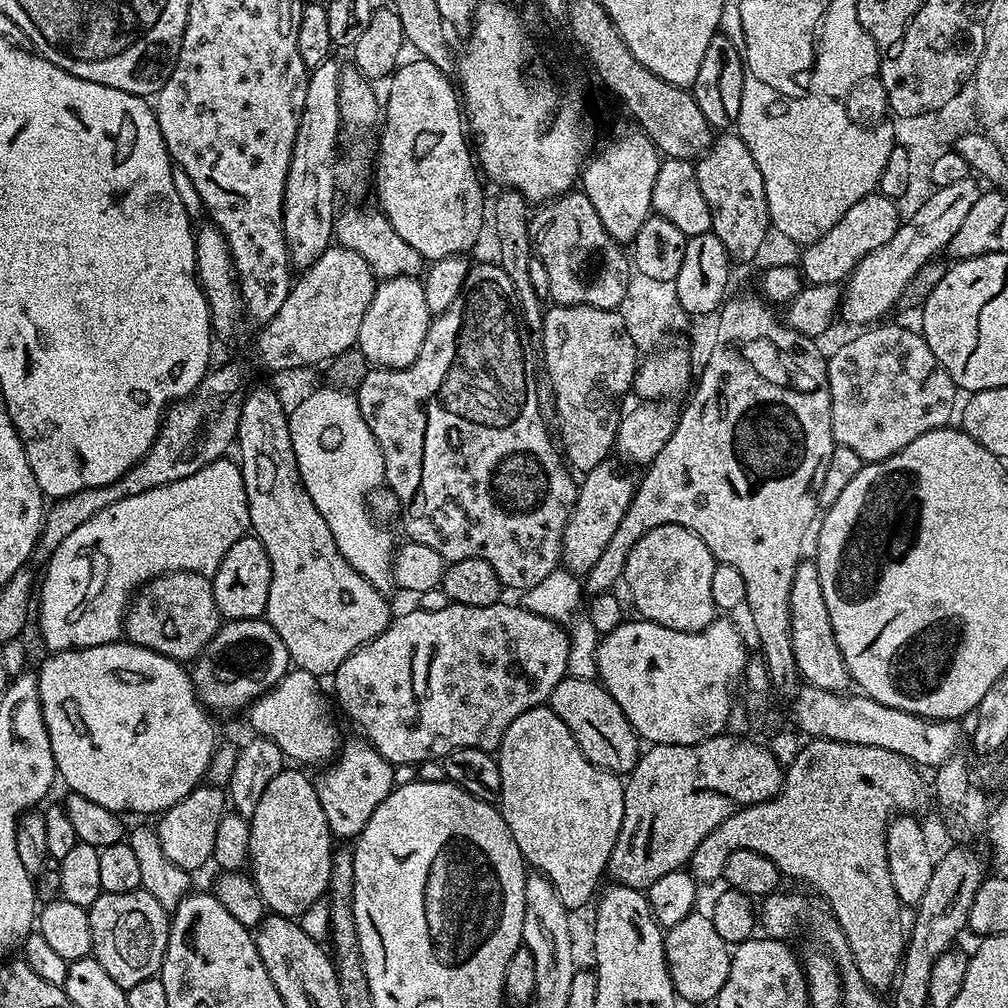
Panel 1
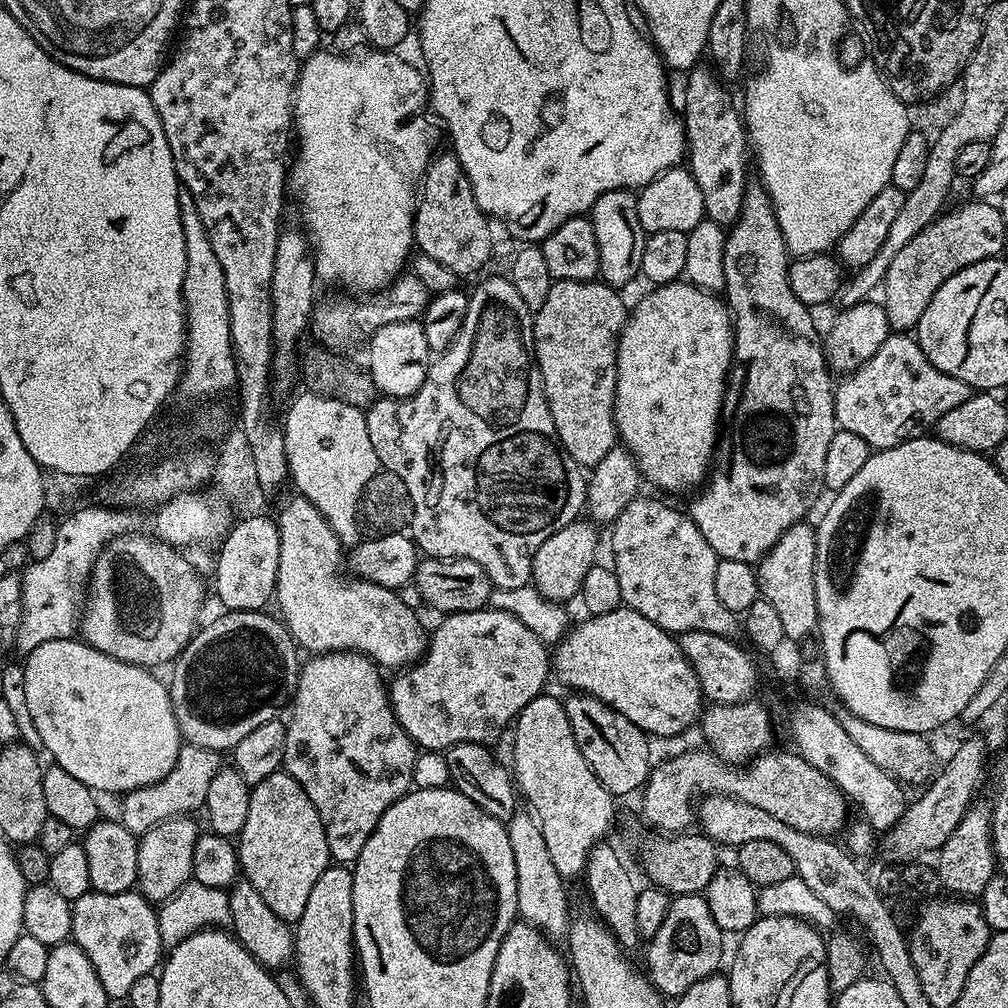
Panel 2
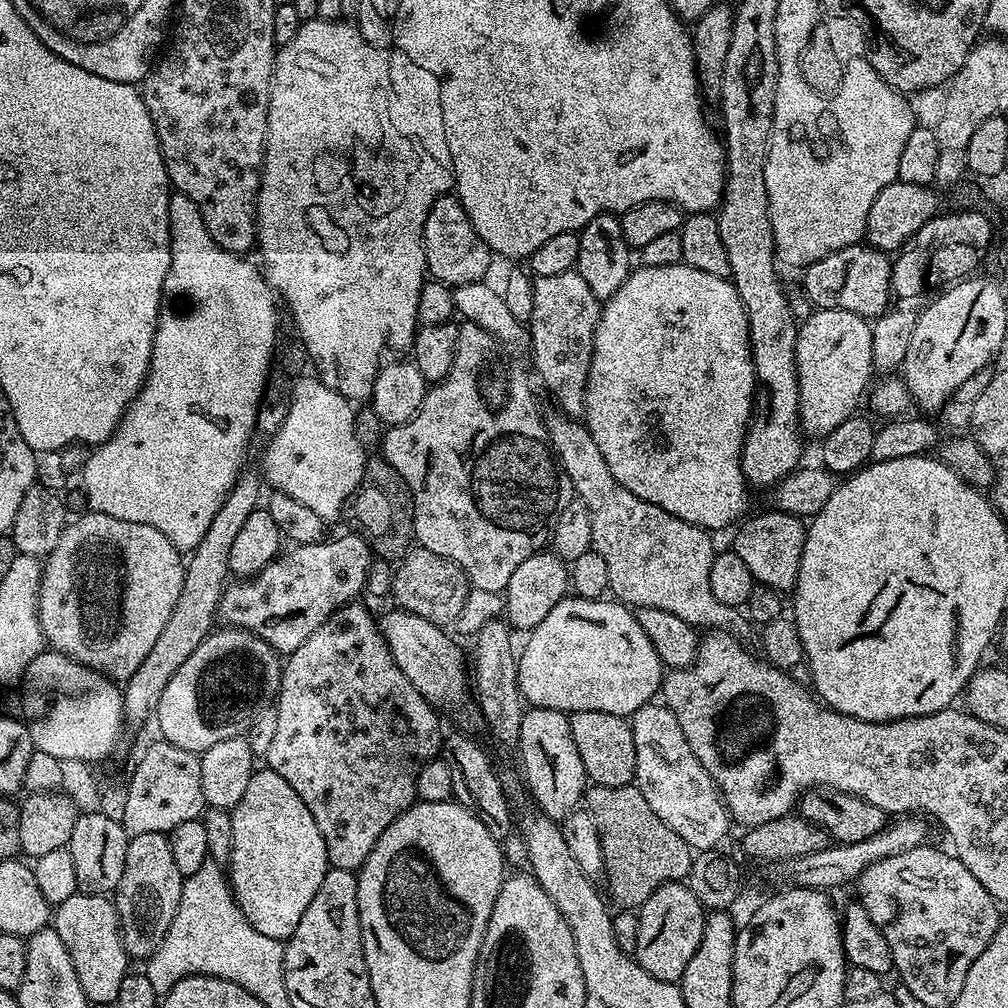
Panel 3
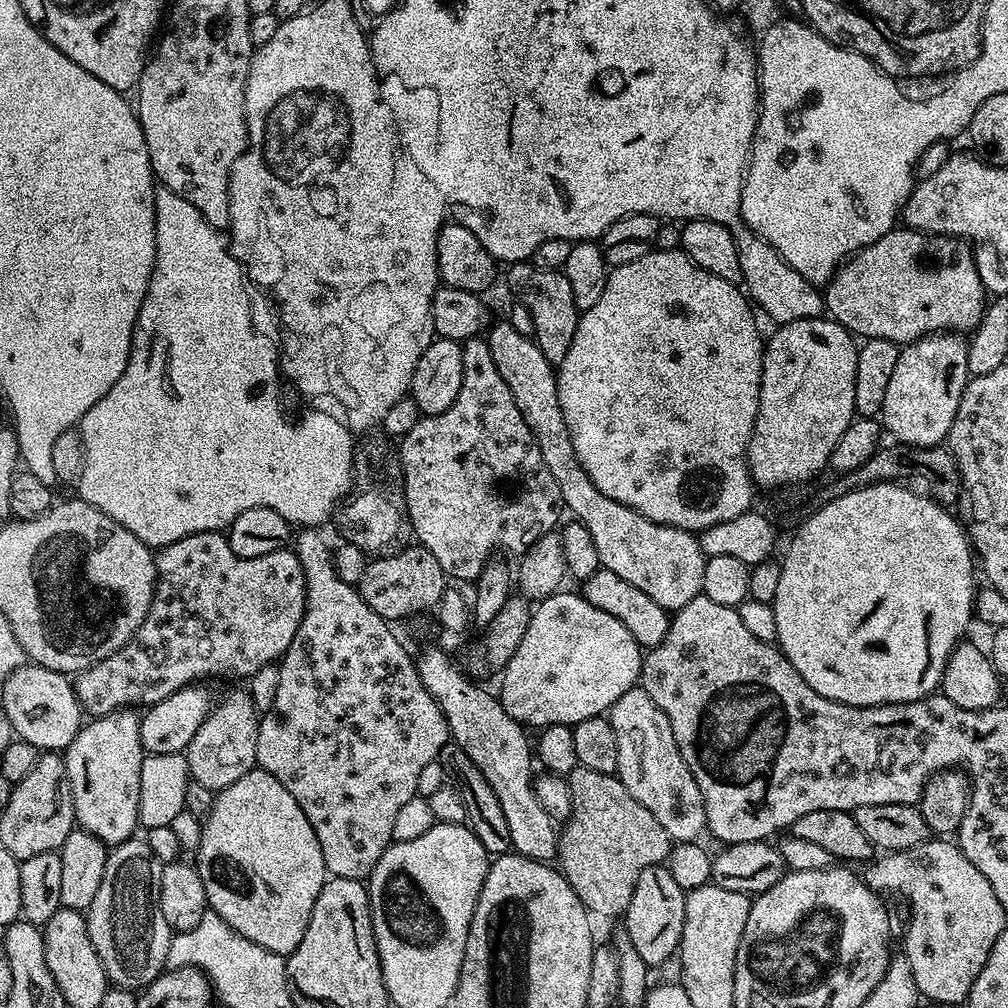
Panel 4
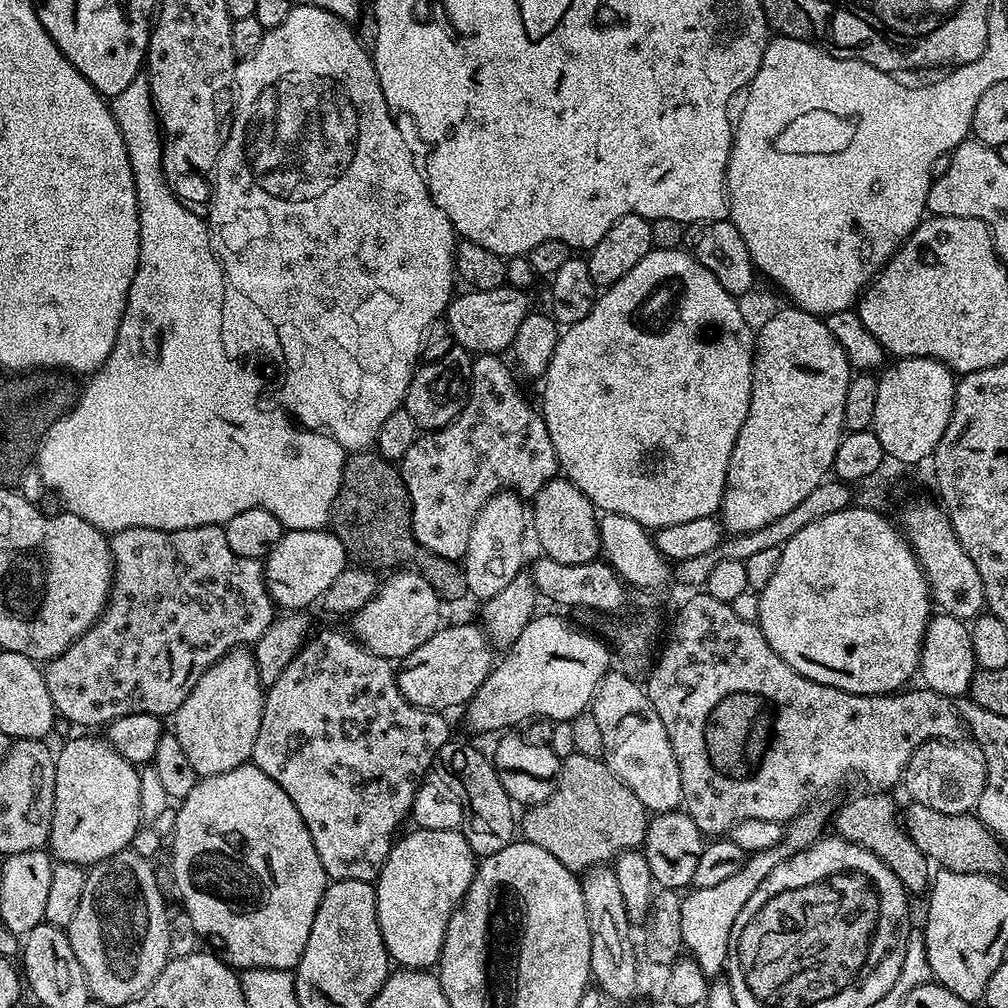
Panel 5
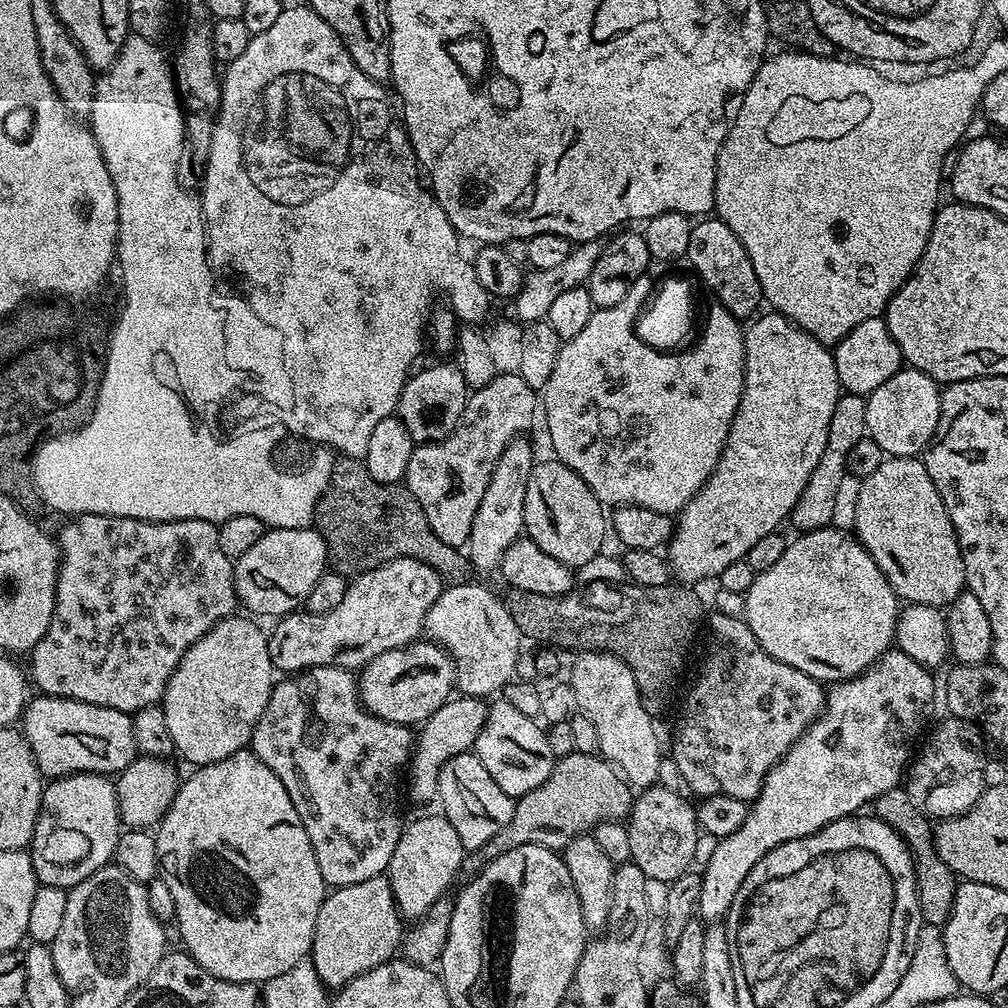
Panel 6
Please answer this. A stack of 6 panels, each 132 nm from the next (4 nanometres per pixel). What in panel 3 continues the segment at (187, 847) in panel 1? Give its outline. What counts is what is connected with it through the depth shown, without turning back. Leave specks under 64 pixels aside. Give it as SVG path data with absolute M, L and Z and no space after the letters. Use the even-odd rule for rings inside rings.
M165 833L138 834L129 839L126 846L126 870L122 870L122 882L118 882L116 887L114 903L120 919L122 946L133 961L147 961L162 944L162 938L166 938L166 930L170 930L170 922L178 910L183 884L184 877L178 874L178 865L174 862L174 854L170 854L170 844Z

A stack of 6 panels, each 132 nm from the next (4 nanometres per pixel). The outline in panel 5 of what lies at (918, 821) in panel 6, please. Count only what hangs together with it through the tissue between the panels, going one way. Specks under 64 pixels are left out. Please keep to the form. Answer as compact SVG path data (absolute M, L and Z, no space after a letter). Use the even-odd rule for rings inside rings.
M868 790L865 796L856 796L853 800L848 800L836 812L836 832L839 839L851 844L861 844L863 848L868 848L902 882L904 891L909 894L927 893L930 887L930 861L928 857L914 846L914 842L908 836L908 831L904 829L901 813L896 813L896 804L891 800L889 793L884 790Z

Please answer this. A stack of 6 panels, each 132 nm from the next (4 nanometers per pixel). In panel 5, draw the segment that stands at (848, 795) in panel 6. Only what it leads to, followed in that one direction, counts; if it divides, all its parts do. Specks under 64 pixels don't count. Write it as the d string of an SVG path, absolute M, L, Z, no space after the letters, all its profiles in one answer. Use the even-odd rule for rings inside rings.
M816 806L809 807L800 813L799 816L792 817L786 828L786 835L780 843L765 848L763 852L753 852L747 857L746 863L739 872L731 874L730 878L716 886L708 888L697 888L689 891L681 899L680 928L683 947L687 955L696 960L698 966L704 971L708 978L716 978L725 971L728 963L728 947L730 946L730 930L734 926L734 918L738 918L742 906L746 906L750 894L762 886L762 878L774 870L774 866L787 856L793 856L795 852L800 852L803 848L808 848L811 844L821 839L824 828L824 816L816 809Z

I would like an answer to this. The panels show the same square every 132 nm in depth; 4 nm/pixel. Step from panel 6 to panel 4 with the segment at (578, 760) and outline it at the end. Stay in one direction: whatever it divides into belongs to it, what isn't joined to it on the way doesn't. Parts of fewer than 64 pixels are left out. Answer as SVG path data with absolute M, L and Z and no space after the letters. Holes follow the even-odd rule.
M578 766L570 774L570 783L572 785L572 817L558 832L558 867L570 882L574 894L578 894L578 898L593 917L623 917L625 910L630 906L630 898L634 898L634 882L638 882L638 874L642 874L642 870L646 870L655 864L664 864L667 861L669 852L674 847L674 841L672 837L666 834L666 830L662 830L662 822L658 822L658 818L654 818L654 814L650 814L650 810L646 810L646 806L639 804L634 798L634 794L630 794L630 790L626 790L626 786L622 786L619 776L615 774L598 774L598 770Z

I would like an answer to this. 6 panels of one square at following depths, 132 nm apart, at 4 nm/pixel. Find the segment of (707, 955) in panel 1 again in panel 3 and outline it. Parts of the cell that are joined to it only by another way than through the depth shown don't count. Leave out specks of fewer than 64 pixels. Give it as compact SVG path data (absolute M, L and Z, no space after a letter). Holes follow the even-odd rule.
M687 883L663 884L638 909L640 929L634 959L654 978L679 982L704 933L706 909Z

